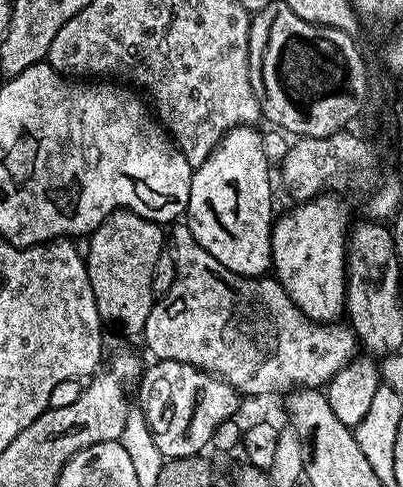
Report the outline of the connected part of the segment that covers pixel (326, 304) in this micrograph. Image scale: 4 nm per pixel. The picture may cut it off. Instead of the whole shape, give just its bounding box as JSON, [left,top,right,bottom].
[273,193,347,324]

